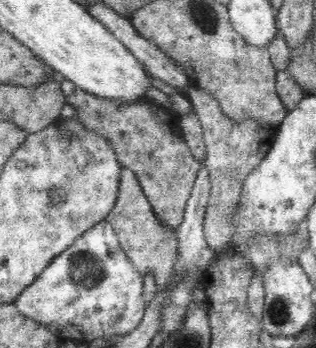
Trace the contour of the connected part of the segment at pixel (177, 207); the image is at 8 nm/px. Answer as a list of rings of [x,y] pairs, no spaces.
[[[56,72],[54,78],[61,85],[65,103],[75,105],[77,120],[84,123],[86,129],[99,133],[109,141],[120,166],[136,175],[156,217],[168,230],[178,233],[184,220],[186,203],[203,165],[192,156],[176,114],[156,105],[149,98],[136,103],[123,103],[92,95],[60,73]]]

